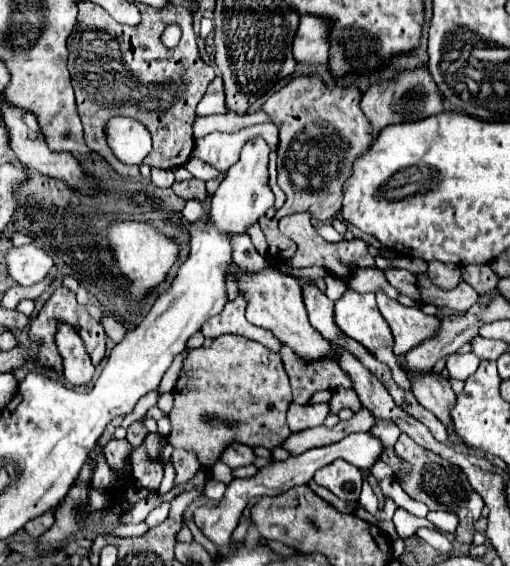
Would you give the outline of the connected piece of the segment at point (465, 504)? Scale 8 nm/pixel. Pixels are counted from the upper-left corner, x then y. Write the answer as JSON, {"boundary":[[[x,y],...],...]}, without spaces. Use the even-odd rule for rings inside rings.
{"boundary":[[[401,433],[399,441],[395,443],[395,453],[407,461],[411,465],[411,471],[407,473],[407,477],[401,481],[401,487],[403,491],[415,499],[415,501],[421,501],[425,503],[431,511],[449,511],[449,513],[455,513],[459,517],[459,525],[457,525],[457,531],[455,531],[455,539],[461,543],[461,545],[471,545],[473,543],[473,535],[475,535],[475,523],[479,521],[481,517],[481,511],[485,507],[481,495],[471,487],[467,475],[457,467],[457,465],[451,465],[447,459],[435,455],[433,451],[427,451],[423,447],[419,447],[409,435]]]}

